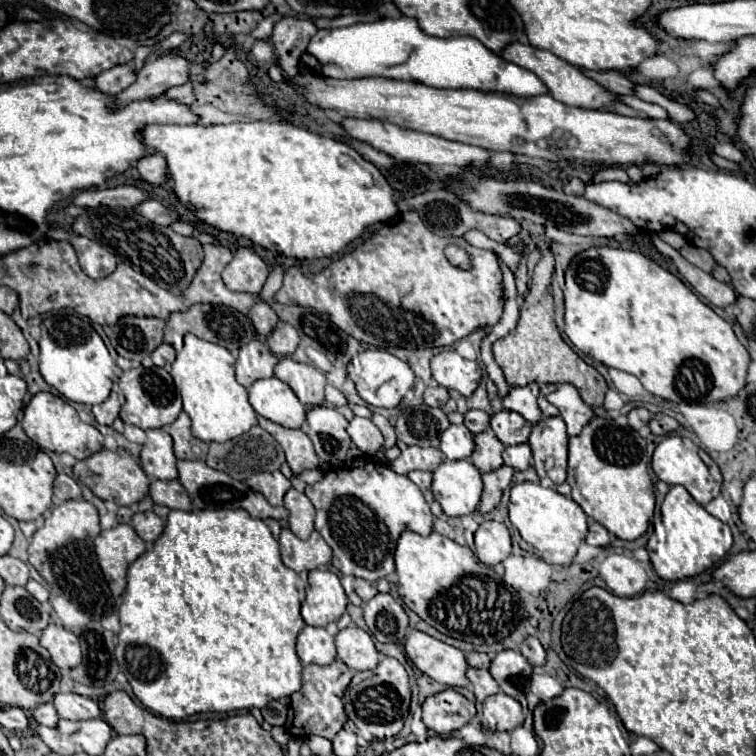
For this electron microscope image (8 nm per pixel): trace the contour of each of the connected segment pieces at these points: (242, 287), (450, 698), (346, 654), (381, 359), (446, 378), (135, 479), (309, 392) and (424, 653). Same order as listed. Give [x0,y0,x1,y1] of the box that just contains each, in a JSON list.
[[223,247,269,293],[423,689,475,735],[335,627,381,671],[347,347,415,407],[431,351,481,397],[73,449,149,505],[275,357,325,407],[405,629,469,687]]

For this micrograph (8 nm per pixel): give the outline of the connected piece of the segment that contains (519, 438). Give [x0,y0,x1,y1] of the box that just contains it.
[491,409,533,445]

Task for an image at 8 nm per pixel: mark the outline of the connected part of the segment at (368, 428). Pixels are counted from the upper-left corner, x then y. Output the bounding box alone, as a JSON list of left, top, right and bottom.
[347,417,383,455]

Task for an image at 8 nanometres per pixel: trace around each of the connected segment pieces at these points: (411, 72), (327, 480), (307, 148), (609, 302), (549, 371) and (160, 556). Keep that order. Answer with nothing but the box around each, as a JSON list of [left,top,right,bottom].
[[301,17,547,95],[305,459,433,581],[141,121,397,259],[565,247,751,405],[493,249,607,407],[115,509,307,719]]

